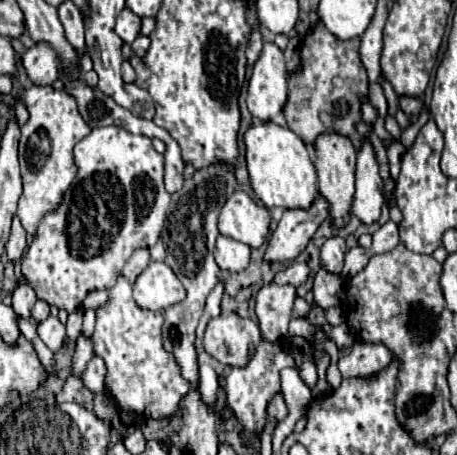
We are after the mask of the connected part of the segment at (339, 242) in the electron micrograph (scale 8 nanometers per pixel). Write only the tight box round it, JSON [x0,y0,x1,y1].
[321,237,347,275]

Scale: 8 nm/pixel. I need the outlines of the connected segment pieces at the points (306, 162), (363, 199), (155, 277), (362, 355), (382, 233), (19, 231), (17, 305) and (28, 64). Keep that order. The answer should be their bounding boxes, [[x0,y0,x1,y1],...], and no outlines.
[[245,121,317,209],[353,143,385,225],[133,261,183,311],[339,341,391,379],[373,221,399,253],[7,215,27,263],[13,285,37,319],[23,43,59,85]]

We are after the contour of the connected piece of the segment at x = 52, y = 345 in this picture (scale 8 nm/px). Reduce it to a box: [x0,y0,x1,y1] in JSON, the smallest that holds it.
[37,317,65,353]

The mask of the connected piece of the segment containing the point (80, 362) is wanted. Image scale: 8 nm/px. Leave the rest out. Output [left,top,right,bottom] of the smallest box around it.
[71,337,93,375]

